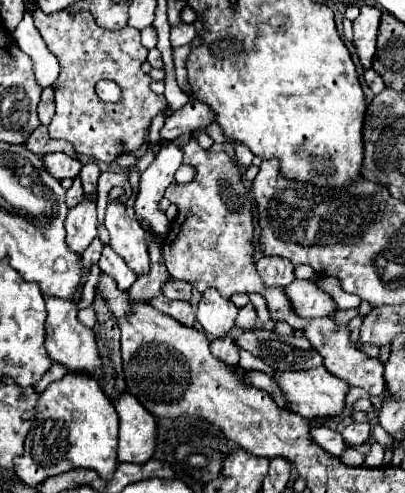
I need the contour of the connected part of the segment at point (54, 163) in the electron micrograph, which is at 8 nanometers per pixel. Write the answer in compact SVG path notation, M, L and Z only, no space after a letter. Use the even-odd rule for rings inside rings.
M55 152L55 154L47 154L43 158L43 164L47 168L49 174L53 174L57 180L63 180L63 178L75 178L81 170L81 160L77 158L71 158L71 156L65 156L61 152Z

